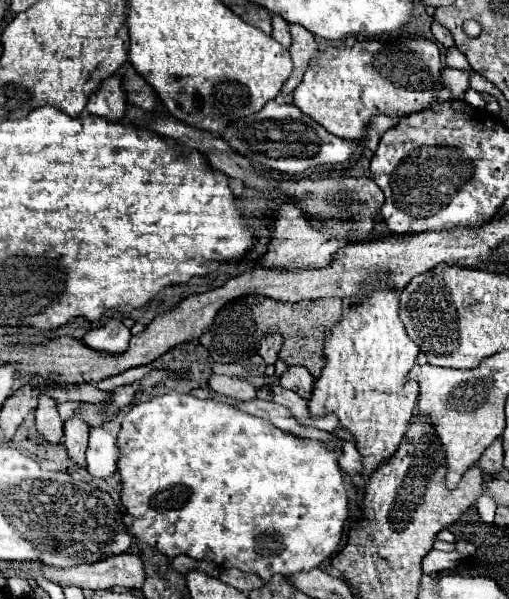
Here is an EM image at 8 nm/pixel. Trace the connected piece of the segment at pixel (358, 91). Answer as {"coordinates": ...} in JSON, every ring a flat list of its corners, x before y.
{"coordinates":[[408,35,388,43,366,39,358,41,352,49,330,47,314,57,292,97,294,105,328,129,328,133,360,141,366,137,370,117,378,113,390,117,394,117,394,113,402,113,404,117,430,109,436,101,436,91,442,87,440,71,440,51,430,39]]}

